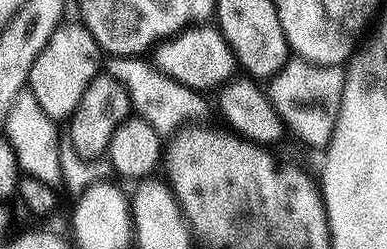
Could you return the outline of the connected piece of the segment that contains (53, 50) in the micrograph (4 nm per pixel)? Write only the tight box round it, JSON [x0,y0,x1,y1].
[27,16,99,122]

